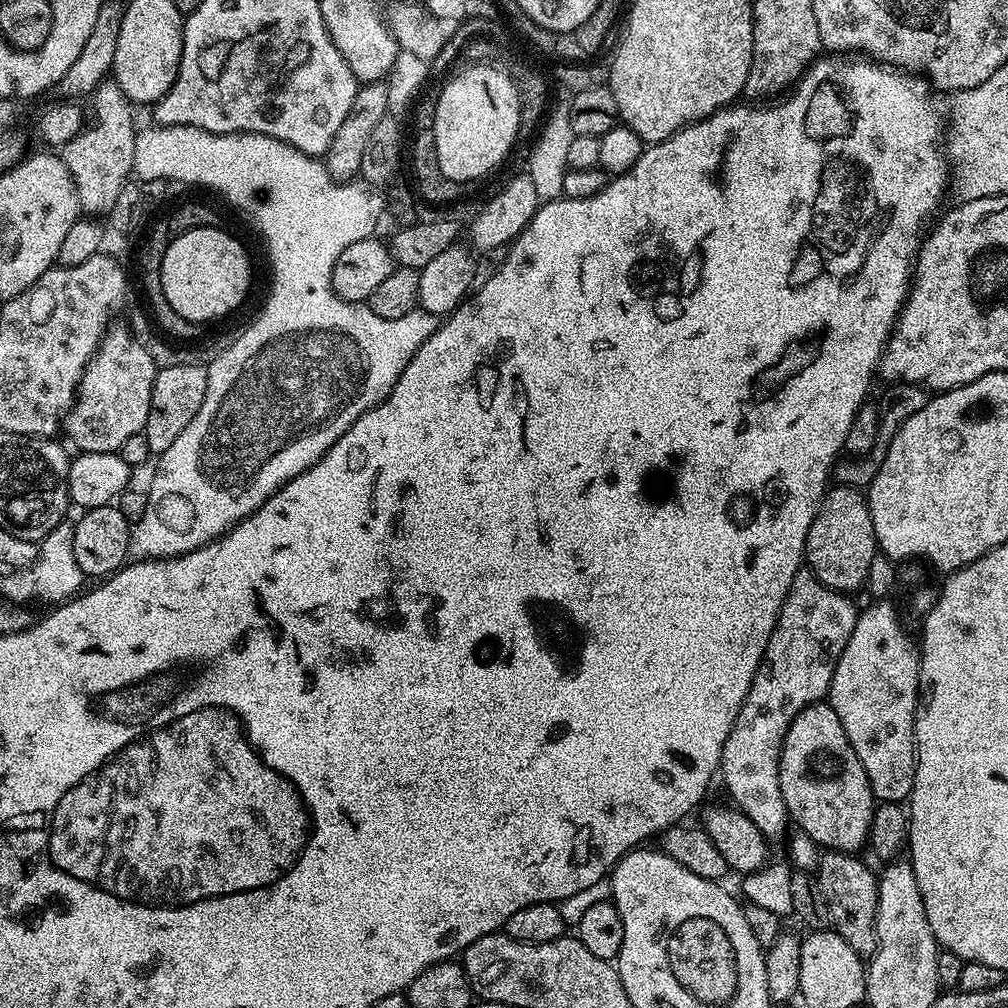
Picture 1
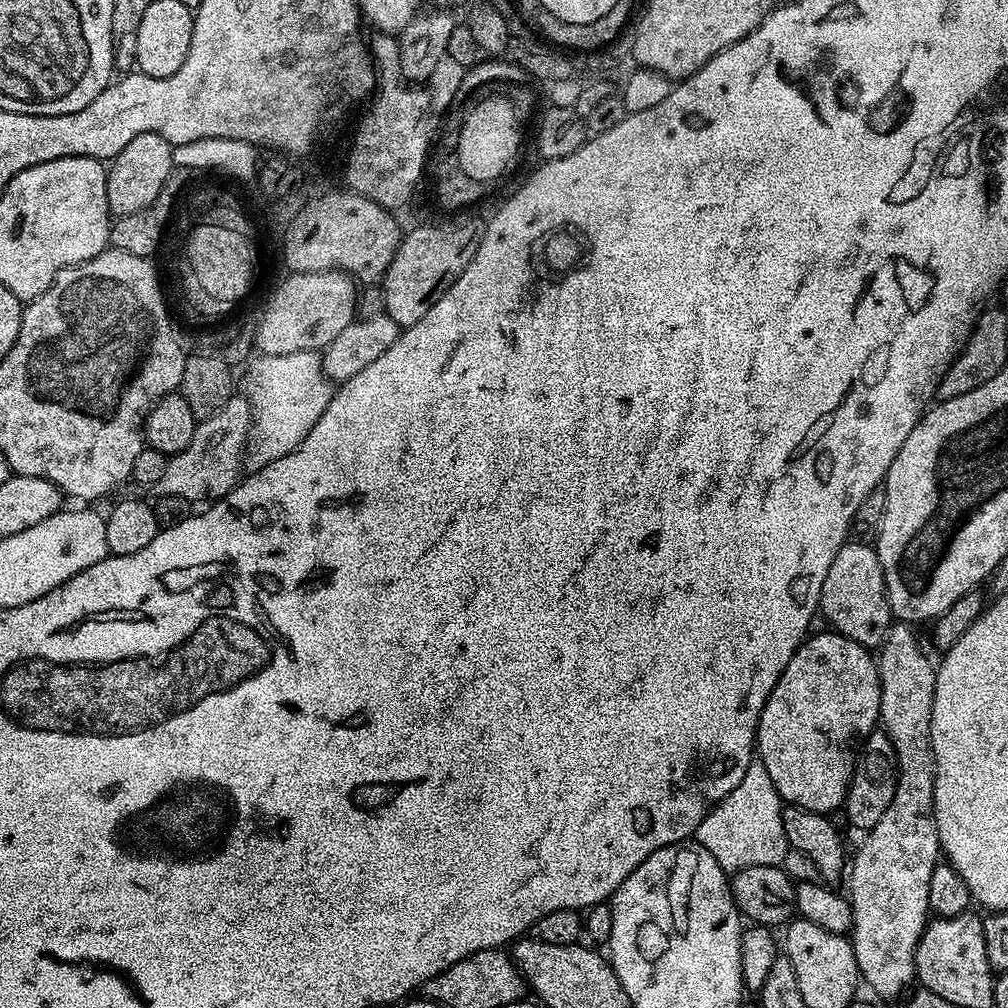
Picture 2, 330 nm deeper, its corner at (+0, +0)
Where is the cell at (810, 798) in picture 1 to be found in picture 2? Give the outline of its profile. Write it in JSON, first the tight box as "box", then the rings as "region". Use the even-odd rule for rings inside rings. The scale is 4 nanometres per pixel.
{"box":[755,630,880,814],"region":[[[835,630],[827,631],[820,632],[817,636],[815,634],[809,635],[794,654],[794,658],[790,658],[786,670],[782,670],[782,678],[778,678],[778,682],[774,686],[770,698],[765,702],[760,715],[760,721],[756,727],[755,751],[758,753],[760,761],[766,766],[766,771],[770,773],[770,779],[774,781],[774,790],[778,790],[780,799],[785,805],[831,814],[843,805],[852,783],[852,771],[856,769],[856,757],[864,741],[877,727],[880,719],[880,670],[869,649],[863,648],[858,642],[840,635]]]}

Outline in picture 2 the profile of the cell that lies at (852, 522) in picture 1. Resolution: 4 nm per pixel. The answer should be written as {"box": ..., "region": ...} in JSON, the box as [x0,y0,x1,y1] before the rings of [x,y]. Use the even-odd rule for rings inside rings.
{"box":[819,542,894,650],"region":[[[845,542],[834,554],[834,562],[826,574],[826,582],[822,582],[822,594],[820,595],[819,611],[829,620],[831,627],[840,635],[858,642],[863,648],[876,650],[888,639],[888,633],[892,631],[894,617],[892,607],[888,601],[886,590],[886,578],[882,570],[882,562],[878,558],[875,547],[859,542]]]}

